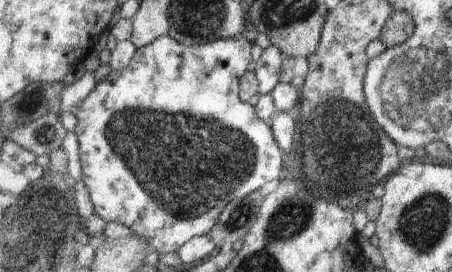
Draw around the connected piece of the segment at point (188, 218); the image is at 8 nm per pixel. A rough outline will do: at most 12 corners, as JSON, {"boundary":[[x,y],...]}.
{"boundary":[[251,44],[139,48],[73,111],[96,213],[158,253],[282,178]]}

